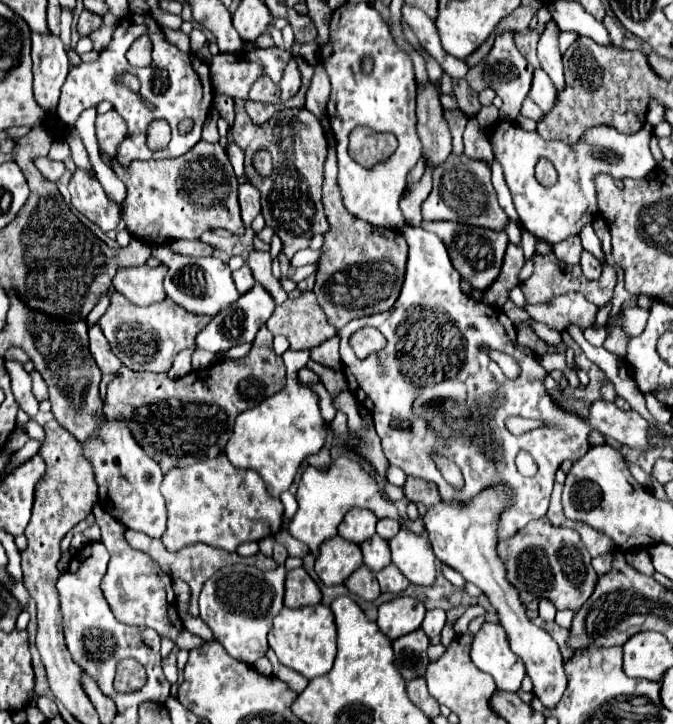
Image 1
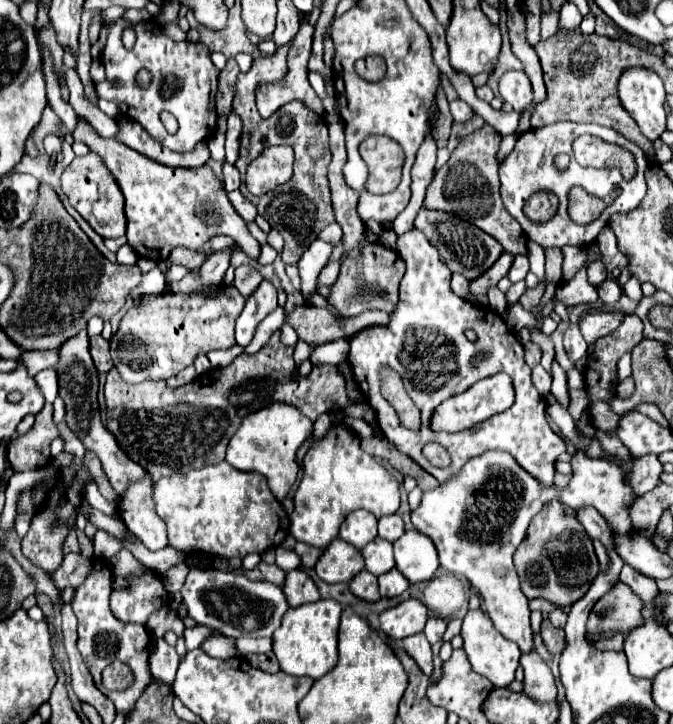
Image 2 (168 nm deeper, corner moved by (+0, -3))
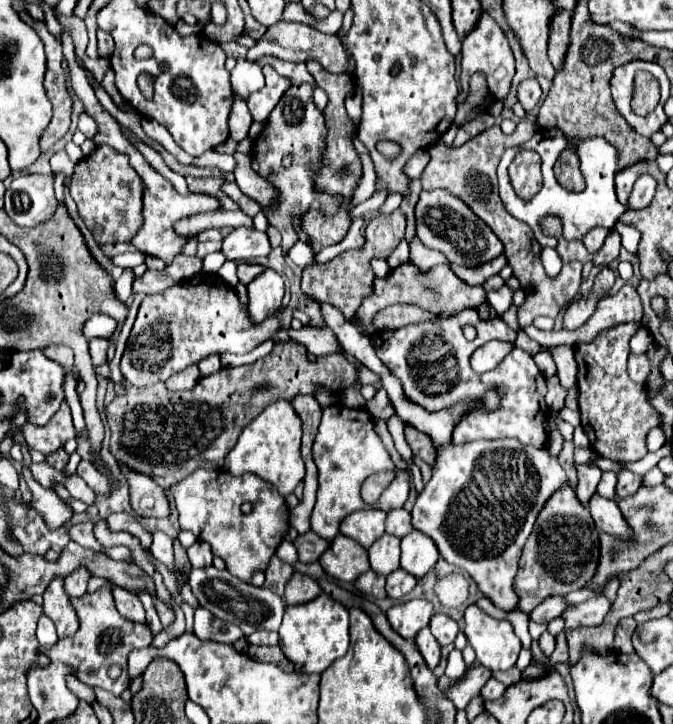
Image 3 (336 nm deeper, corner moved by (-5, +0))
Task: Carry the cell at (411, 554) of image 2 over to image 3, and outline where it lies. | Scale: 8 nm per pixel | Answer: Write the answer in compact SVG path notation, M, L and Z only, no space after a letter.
M411 531L401 539L401 567L421 579L427 575L439 559L435 543L421 531Z

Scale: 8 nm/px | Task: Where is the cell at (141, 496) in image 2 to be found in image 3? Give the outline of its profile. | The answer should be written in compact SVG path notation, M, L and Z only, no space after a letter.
M153 531L151 533L153 543L151 543L151 553L155 559L159 559L163 565L173 569L173 539L165 535L163 531Z

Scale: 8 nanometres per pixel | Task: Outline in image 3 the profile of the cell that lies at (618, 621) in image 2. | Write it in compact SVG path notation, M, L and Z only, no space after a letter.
M599 595L585 603L573 605L569 611L563 613L565 629L575 629L581 625L587 625L587 627L599 625L605 619L605 615L609 613L609 609L611 609L611 601L605 595Z

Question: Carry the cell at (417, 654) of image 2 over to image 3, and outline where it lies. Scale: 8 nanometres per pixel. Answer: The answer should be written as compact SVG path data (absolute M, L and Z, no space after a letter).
M429 627L421 629L421 633L417 633L415 643L417 643L417 649L421 651L427 667L435 669L439 665L439 659L441 659L441 649L439 649L439 643L435 641L435 637L431 635Z

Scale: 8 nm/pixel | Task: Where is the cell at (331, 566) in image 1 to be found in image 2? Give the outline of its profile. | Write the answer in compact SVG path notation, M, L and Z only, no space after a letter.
M336 538L318 558L314 570L328 584L350 582L352 576L364 570L364 558L362 552L356 550L352 544L344 542L342 538Z

